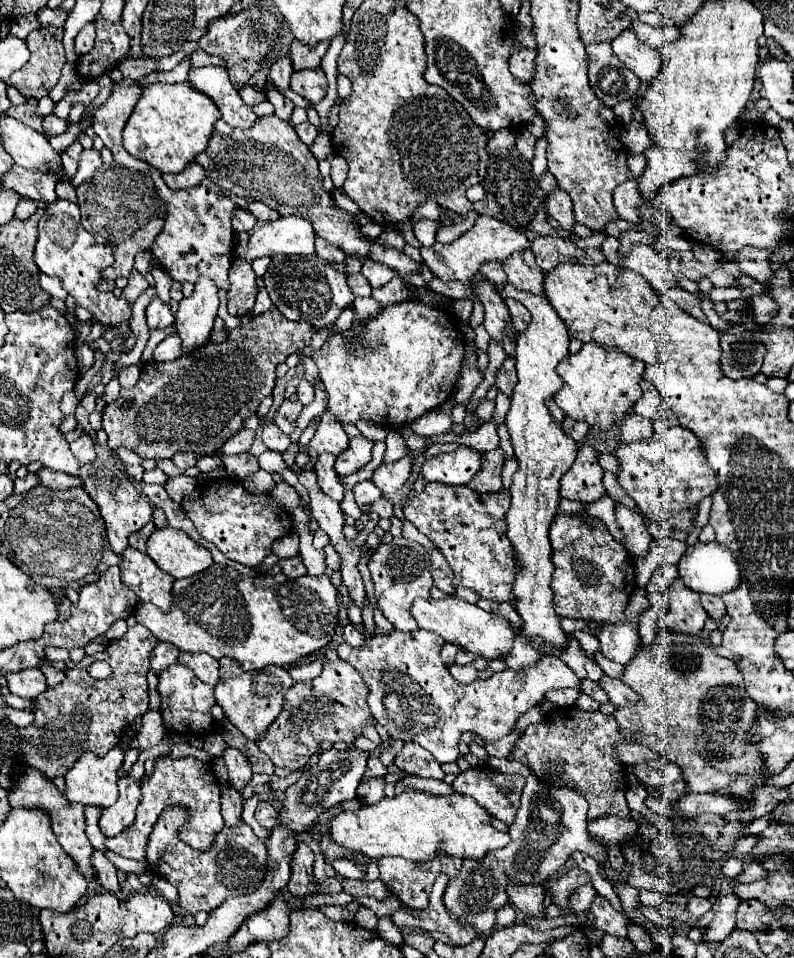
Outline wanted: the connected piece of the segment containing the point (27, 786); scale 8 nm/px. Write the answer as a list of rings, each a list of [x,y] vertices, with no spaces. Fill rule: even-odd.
[[[26,773],[24,779],[20,777],[20,781],[16,781],[18,787],[16,791],[12,789],[12,793],[8,793],[8,799],[10,799],[10,805],[12,807],[40,807],[40,809],[46,809],[50,813],[50,819],[52,819],[52,831],[54,835],[58,837],[58,843],[62,845],[62,849],[72,857],[72,861],[76,863],[76,869],[78,873],[88,879],[88,881],[96,881],[98,883],[98,877],[96,877],[96,871],[92,867],[92,853],[94,853],[94,847],[90,845],[86,833],[84,833],[84,807],[82,805],[68,805],[66,797],[54,787],[52,781],[48,781],[46,777],[38,777],[38,773]]]

